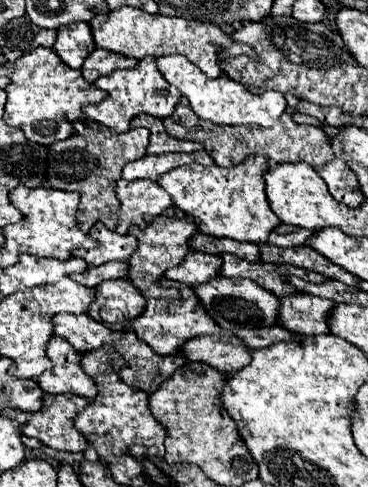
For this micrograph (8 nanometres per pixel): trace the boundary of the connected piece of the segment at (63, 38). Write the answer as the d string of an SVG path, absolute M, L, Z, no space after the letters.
M73 22L57 30L57 42L53 50L69 68L81 68L85 58L95 50L91 26L87 22Z

